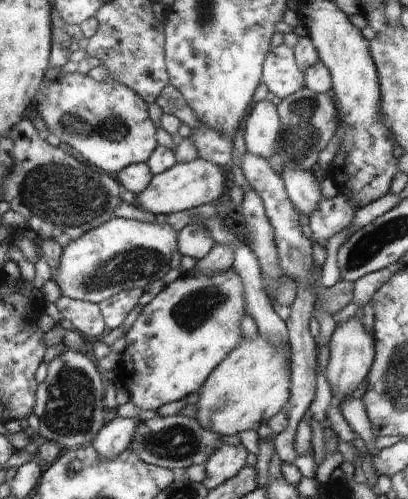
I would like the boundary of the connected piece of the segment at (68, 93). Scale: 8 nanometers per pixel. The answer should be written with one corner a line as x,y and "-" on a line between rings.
76,71
44,86
38,98
34,112
43,117
49,133
53,132
60,144
67,145
75,156
102,173
116,176
123,168
147,163
158,146
157,130
149,118
148,105
123,84
97,82

